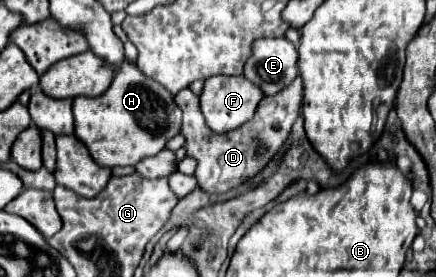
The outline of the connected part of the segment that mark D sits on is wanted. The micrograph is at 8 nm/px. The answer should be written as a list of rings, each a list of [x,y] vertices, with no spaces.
[[[296,77],[296,81],[292,81],[284,91],[276,93],[274,97],[264,97],[256,109],[254,119],[250,119],[248,123],[244,123],[242,127],[234,131],[216,135],[204,121],[198,95],[194,95],[190,89],[182,89],[176,95],[176,99],[184,111],[184,125],[182,125],[182,135],[186,137],[184,147],[188,149],[188,155],[198,161],[198,167],[194,173],[198,179],[198,187],[208,195],[218,195],[218,193],[226,193],[242,185],[244,181],[256,177],[288,139],[290,129],[300,113],[298,95],[302,101],[302,79],[300,77]]]

